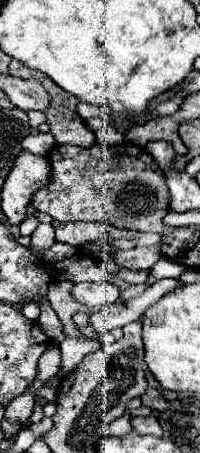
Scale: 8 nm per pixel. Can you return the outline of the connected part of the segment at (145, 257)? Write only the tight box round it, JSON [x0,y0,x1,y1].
[112,245,160,271]

